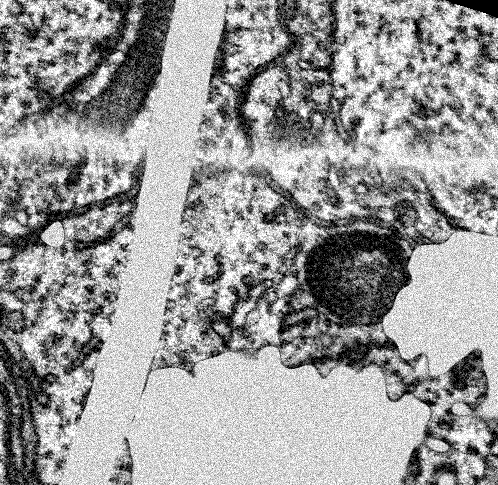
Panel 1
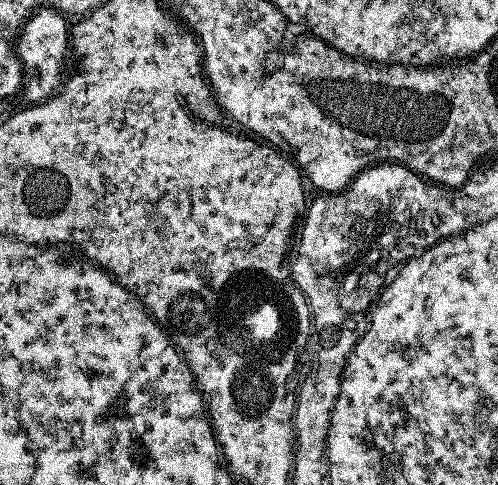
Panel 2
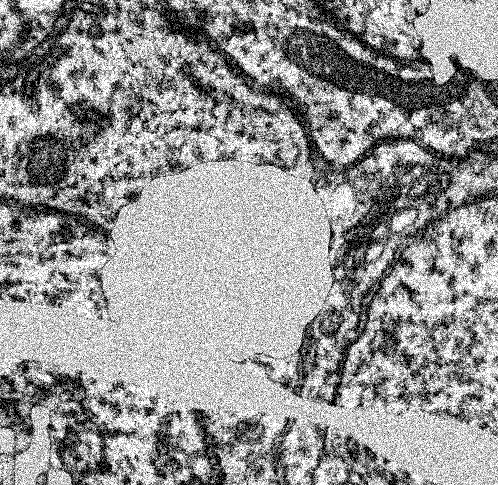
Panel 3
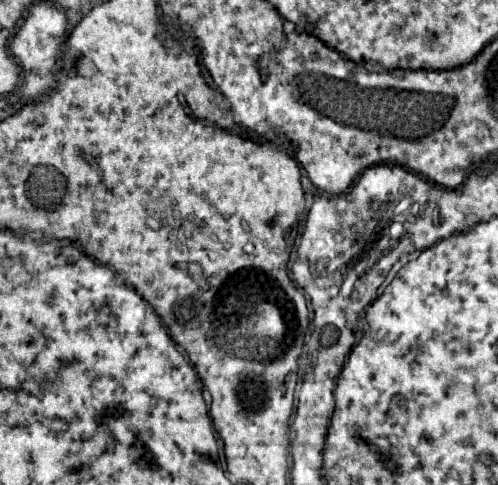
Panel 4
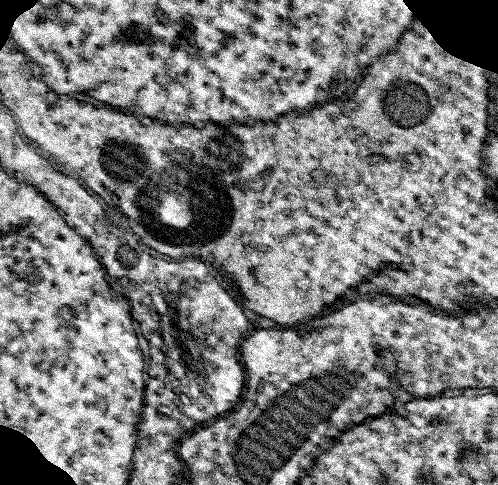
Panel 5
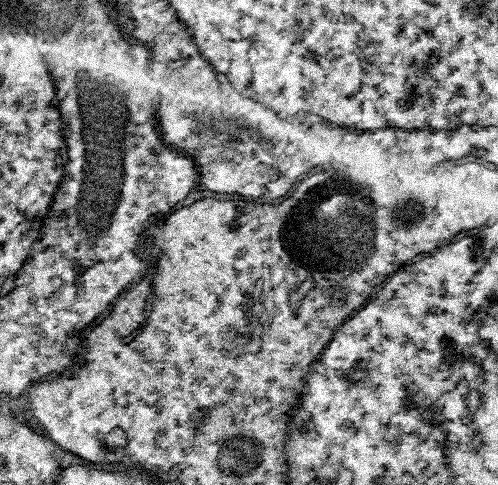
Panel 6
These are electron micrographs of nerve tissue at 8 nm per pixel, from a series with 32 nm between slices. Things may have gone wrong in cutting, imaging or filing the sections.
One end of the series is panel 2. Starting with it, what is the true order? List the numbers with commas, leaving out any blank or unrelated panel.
2, 5, 4, 6, 1, 3

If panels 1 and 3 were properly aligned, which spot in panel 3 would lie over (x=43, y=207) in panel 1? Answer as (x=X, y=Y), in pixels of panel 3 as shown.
(x=208, y=15)

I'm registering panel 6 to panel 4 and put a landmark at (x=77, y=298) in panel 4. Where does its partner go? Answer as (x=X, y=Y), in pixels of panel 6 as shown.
(x=344, y=404)

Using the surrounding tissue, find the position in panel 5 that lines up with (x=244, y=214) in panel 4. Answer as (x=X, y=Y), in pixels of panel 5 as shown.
(x=275, y=254)

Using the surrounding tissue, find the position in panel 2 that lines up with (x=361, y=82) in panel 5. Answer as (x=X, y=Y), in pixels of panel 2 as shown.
(x=53, y=240)

